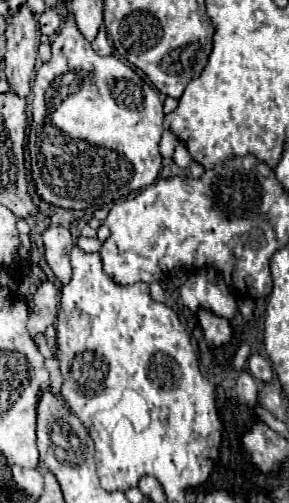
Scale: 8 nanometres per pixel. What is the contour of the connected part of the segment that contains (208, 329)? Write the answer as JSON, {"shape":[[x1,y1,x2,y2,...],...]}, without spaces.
{"shape":[[198,309,198,319,200,319,200,325,202,325,202,329,204,329,204,337,206,337,210,343,222,345,222,343,228,343,228,341,230,341,232,329,230,329,228,319,218,317,218,315,214,315,214,313,208,311,208,309]]}

